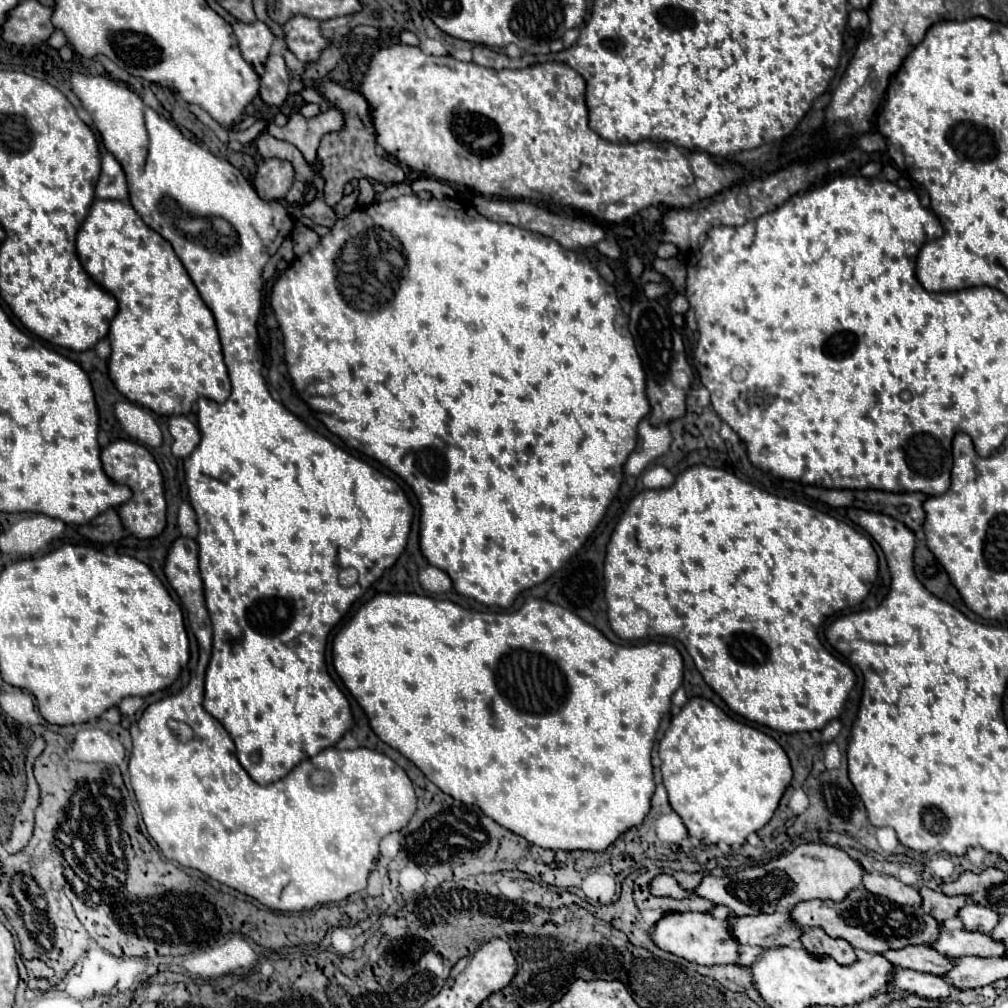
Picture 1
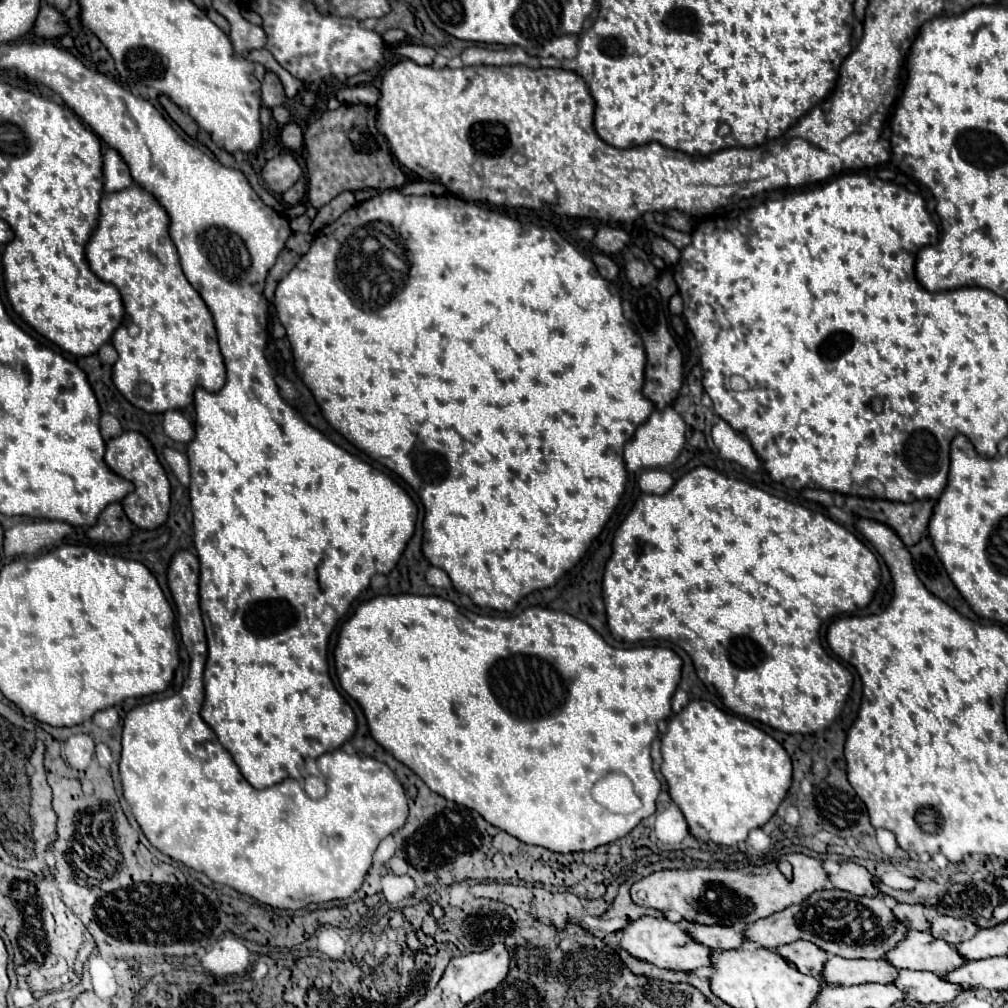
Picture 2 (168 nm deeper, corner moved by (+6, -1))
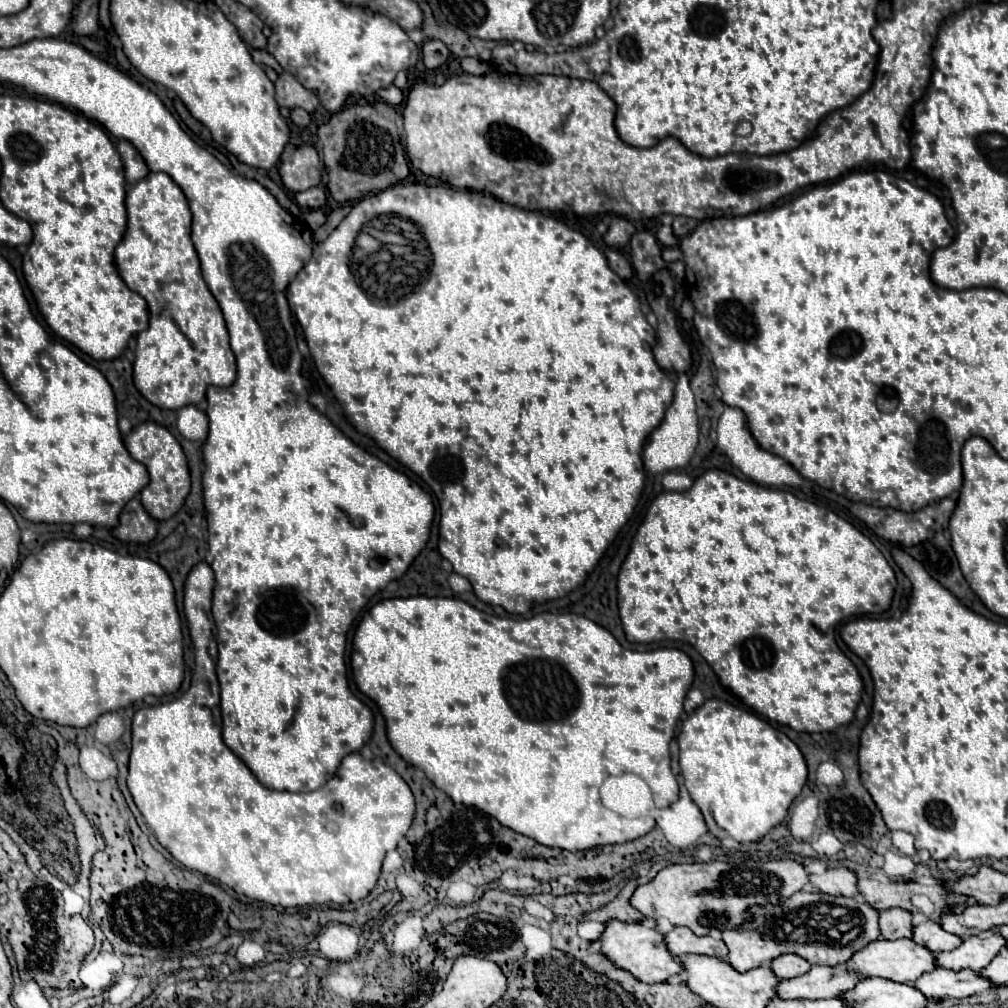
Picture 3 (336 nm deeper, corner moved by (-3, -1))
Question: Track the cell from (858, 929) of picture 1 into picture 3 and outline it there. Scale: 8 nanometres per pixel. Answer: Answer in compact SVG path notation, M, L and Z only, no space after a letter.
M796 892L784 898L780 906L766 904L752 908L754 918L738 930L722 932L728 946L728 962L738 972L748 972L756 966L768 966L776 956L794 952L810 964L836 966L844 964L866 944L878 940L878 910L870 908L862 896L826 896L822 892Z

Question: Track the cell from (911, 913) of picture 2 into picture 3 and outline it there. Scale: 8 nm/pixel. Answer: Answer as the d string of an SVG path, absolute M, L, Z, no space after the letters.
M888 908L880 912L880 930L882 938L896 940L896 938L910 938L914 930L912 914L904 908Z

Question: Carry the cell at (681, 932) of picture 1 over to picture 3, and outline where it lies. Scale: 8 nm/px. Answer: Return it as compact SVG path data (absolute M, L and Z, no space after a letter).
M612 920L606 924L600 942L602 942L602 954L612 958L620 968L630 970L638 980L646 984L666 982L668 976L682 972L682 964L678 964L678 958L666 948L664 934L660 934L656 928L646 928L640 922Z

